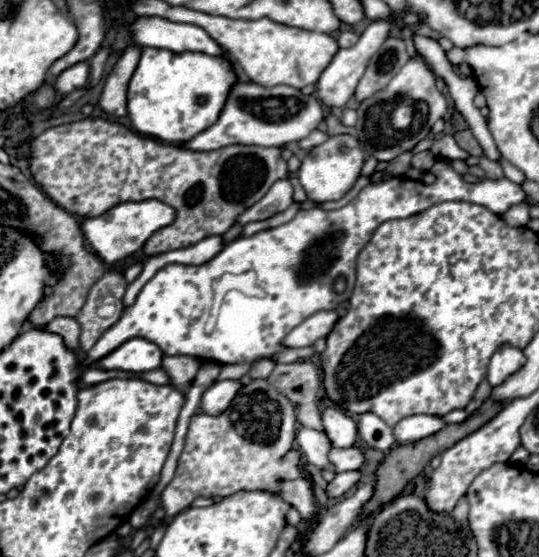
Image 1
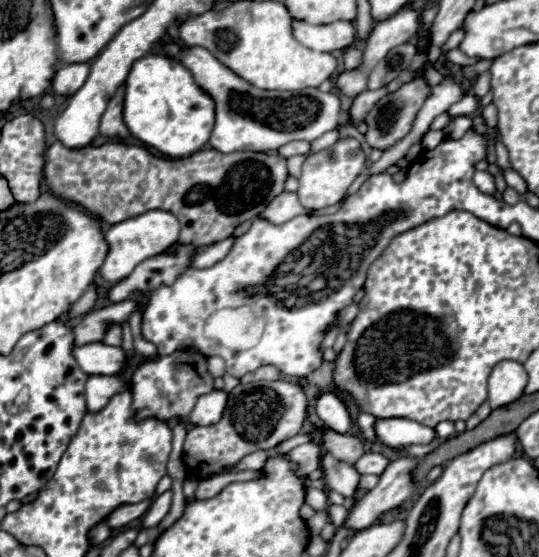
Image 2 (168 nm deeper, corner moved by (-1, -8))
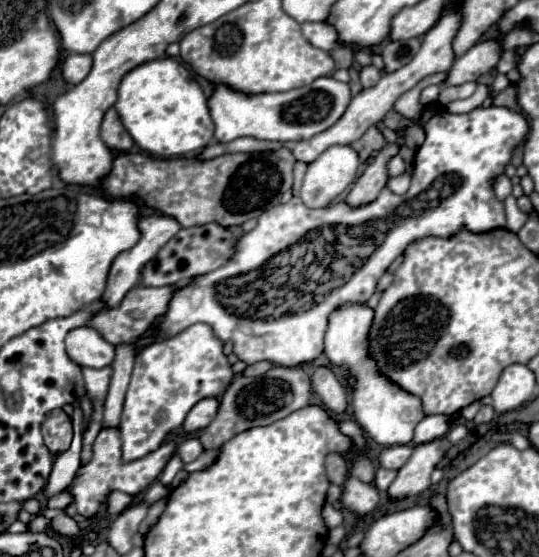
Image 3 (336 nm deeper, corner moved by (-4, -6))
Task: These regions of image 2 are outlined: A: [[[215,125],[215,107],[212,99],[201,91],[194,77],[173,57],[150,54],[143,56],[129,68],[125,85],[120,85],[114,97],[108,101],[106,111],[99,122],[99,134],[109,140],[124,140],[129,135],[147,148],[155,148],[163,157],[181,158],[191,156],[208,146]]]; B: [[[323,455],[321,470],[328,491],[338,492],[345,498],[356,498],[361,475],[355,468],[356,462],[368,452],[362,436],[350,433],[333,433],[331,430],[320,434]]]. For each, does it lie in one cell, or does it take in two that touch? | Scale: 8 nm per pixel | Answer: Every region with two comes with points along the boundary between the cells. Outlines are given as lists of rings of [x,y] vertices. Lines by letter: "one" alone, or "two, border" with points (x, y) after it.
A: two, border (125, 85), (123, 90), (122, 119), (130, 134)
B: two, border (324, 452), (329, 452), (337, 459), (354, 467)

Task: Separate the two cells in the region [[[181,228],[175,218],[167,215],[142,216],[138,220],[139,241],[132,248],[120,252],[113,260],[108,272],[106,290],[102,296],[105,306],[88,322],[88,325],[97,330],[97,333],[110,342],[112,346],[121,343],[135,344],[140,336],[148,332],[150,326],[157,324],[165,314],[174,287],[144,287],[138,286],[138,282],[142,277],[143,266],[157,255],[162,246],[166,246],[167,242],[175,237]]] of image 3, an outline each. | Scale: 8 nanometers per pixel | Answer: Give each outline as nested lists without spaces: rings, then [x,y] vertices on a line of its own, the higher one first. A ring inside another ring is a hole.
[[[153,214],[152,216],[140,217],[138,220],[139,241],[132,248],[120,252],[110,266],[106,290],[102,296],[106,307],[114,307],[122,302],[127,291],[140,282],[143,266],[157,255],[159,249],[162,249],[162,246],[166,246],[167,242],[175,237],[175,234],[178,234],[181,228],[179,222],[175,221],[175,218],[167,215]]]
[[[136,285],[127,291],[120,304],[114,307],[104,306],[103,310],[97,312],[91,318],[88,325],[97,330],[97,333],[107,342],[110,342],[112,346],[121,343],[135,344],[142,334],[148,332],[151,325],[157,324],[159,319],[163,317],[171,300],[173,290],[173,286],[144,287]]]

